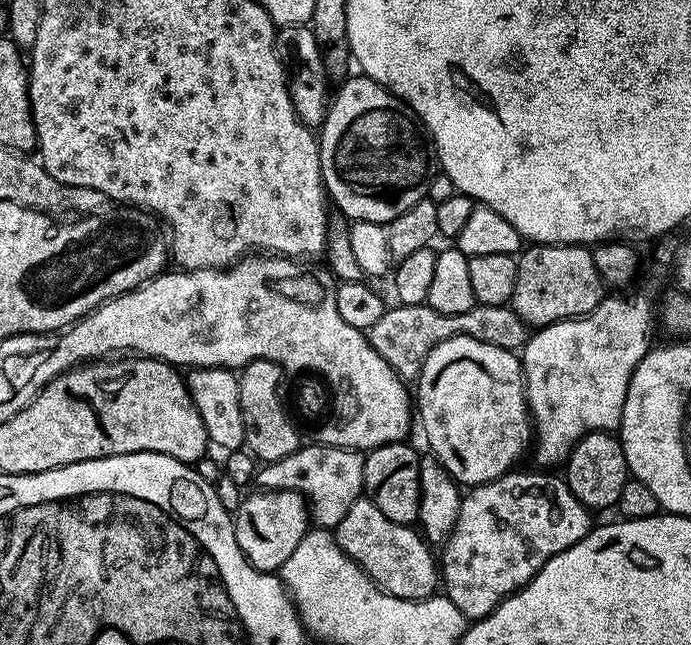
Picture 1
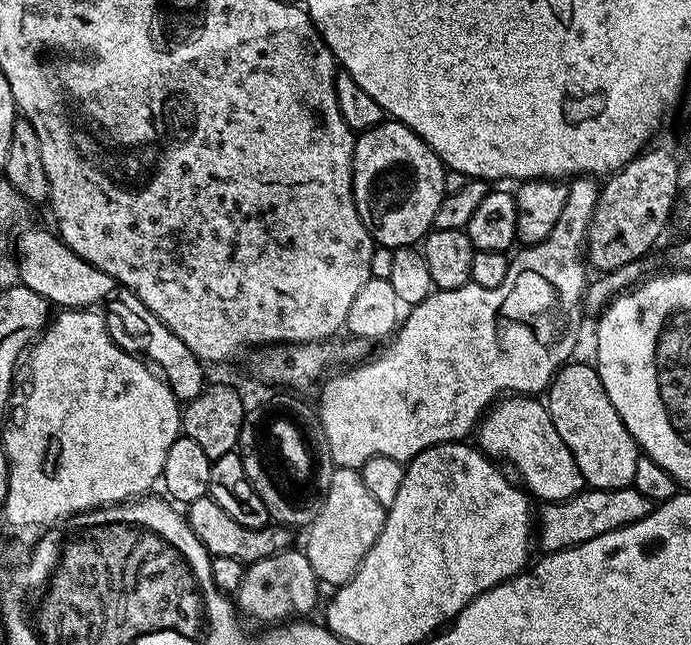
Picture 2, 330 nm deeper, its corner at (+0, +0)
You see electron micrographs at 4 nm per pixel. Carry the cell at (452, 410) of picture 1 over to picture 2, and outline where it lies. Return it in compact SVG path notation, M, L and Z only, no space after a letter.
M512 394L493 404L478 425L478 447L501 465L509 464L520 475L519 483L540 502L569 500L585 491L582 470L578 470L578 462L574 462L574 454L570 454L566 442L558 438L547 407L536 400L539 399Z

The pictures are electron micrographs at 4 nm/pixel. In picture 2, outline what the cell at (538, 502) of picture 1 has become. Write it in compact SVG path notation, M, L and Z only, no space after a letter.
M634 487L627 488L593 488L572 496L569 500L557 500L543 505L538 512L538 544L544 547L545 553L561 552L564 548L573 548L582 542L590 542L590 538L598 538L607 532L618 530L622 526L630 526L642 518L646 518L653 510L653 503L646 498L646 494L638 494Z

